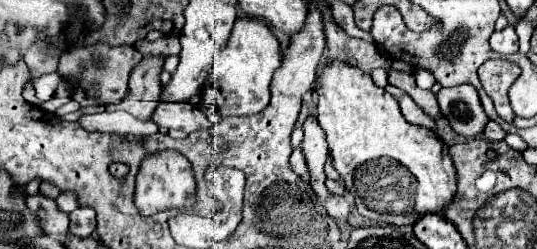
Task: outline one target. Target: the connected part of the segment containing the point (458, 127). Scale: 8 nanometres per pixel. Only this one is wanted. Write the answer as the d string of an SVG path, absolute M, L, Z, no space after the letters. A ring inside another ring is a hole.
M470 84L454 86L454 88L442 88L438 92L438 104L446 120L450 122L452 130L460 136L474 138L482 134L488 116L480 104L478 92Z

